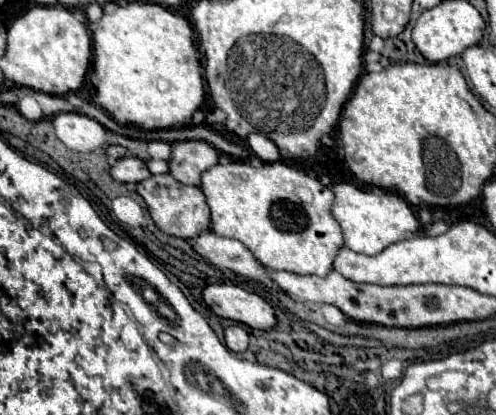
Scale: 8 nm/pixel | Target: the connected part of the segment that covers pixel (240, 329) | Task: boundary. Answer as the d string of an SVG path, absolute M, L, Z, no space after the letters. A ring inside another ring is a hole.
M234 324L234 326L228 326L224 330L224 340L226 340L226 346L232 350L232 352L246 352L248 350L248 332L244 326L240 324Z

